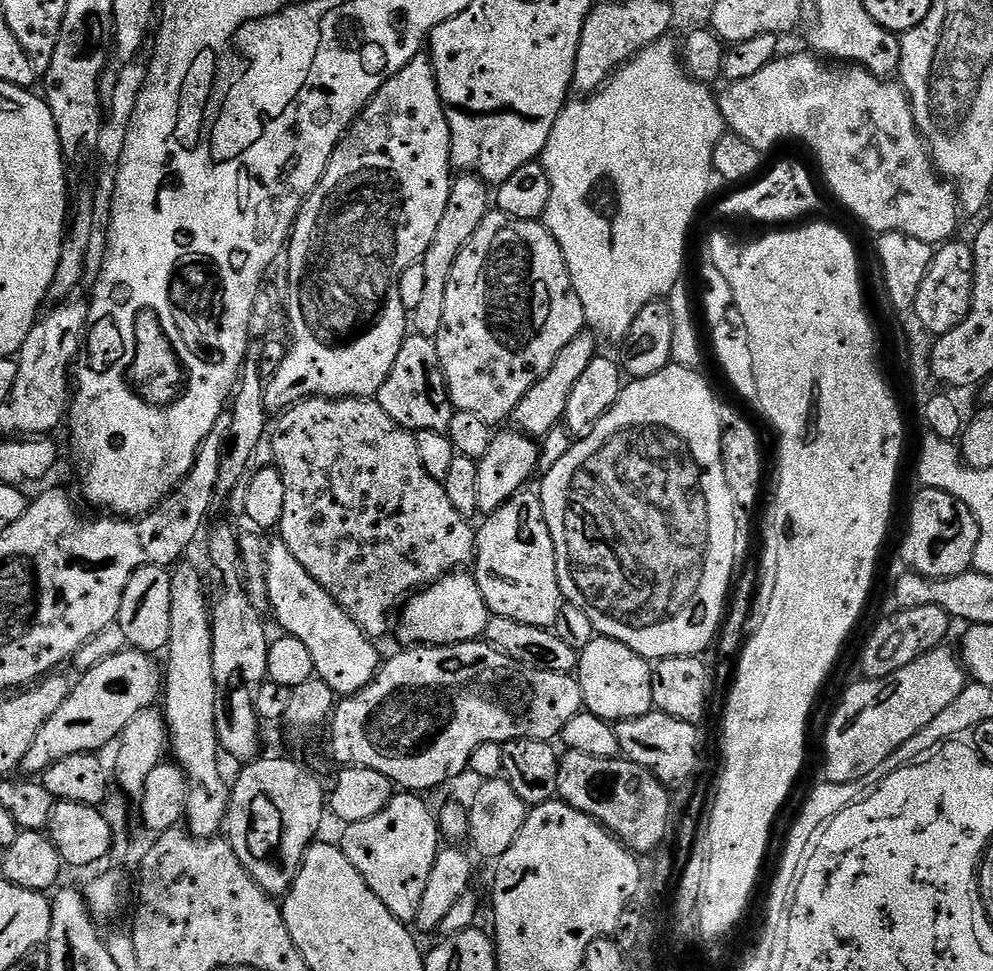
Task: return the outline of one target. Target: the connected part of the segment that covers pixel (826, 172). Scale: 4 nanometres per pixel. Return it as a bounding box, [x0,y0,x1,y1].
[718,52,962,246]

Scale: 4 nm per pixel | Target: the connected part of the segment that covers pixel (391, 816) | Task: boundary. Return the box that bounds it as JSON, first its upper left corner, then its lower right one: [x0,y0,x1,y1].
[338,790,442,925]

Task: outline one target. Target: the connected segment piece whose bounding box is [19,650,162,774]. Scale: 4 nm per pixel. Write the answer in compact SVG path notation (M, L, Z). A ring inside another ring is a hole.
M125 650L98 662L92 669L85 671L80 681L71 685L69 696L62 702L58 710L51 715L45 725L38 730L37 737L22 758L19 767L28 772L42 774L46 769L62 758L70 758L70 754L83 752L99 753L108 743L119 741L120 735L126 730L130 718L146 708L151 708L162 696L162 668L155 664L153 657L146 652Z

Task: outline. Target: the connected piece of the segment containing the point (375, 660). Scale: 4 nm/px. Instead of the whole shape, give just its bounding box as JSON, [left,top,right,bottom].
[264,540,382,697]

